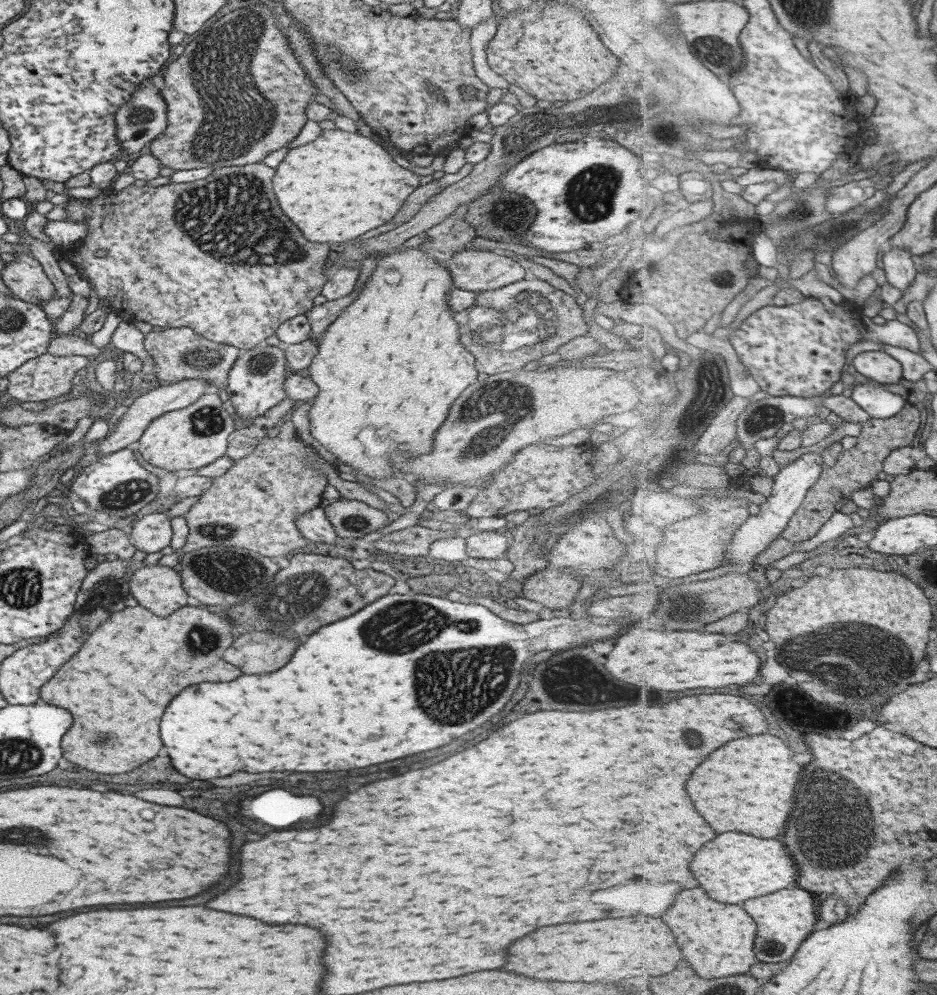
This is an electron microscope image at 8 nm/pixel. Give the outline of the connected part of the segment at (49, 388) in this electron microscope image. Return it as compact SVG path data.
M41 354L36 358L31 358L22 366L15 368L13 372L7 374L6 393L13 399L19 401L22 405L28 402L37 403L43 400L62 397L72 390L71 379L76 372L83 368L89 368L89 358L85 356L50 356L49 354Z

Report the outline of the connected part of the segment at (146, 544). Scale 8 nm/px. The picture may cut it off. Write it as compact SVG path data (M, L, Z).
M144 511L142 517L132 524L132 529L127 536L139 552L149 554L165 548L171 540L171 527L167 513Z

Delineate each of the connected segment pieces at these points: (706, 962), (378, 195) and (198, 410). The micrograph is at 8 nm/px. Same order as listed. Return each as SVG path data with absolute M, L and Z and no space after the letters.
M703 888L685 890L683 894L679 894L679 902L675 902L675 906L669 910L669 914L663 916L663 920L673 928L685 952L685 958L693 964L693 968L697 968L697 974L703 978L745 975L757 962L757 922L743 906L717 902Z
M323 129L313 142L291 148L273 176L273 192L283 214L311 242L346 242L391 220L407 195L418 187L420 176L397 165L388 152L370 138L340 129Z
M216 391L201 395L193 404L171 410L156 417L141 433L136 440L134 448L141 454L141 458L157 466L157 469L170 470L195 470L205 466L227 454L226 444L228 434L234 430L231 414L225 411L226 402Z

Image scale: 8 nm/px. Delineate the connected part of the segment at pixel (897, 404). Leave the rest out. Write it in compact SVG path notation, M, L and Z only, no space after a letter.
M869 380L866 384L854 386L851 396L872 418L886 419L899 414L907 400L899 394L885 390L880 383Z

